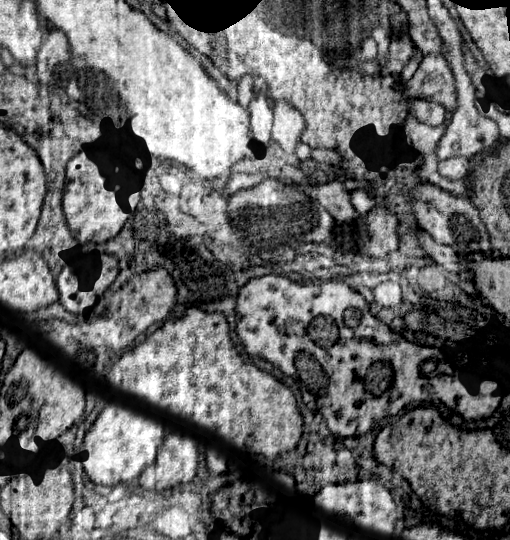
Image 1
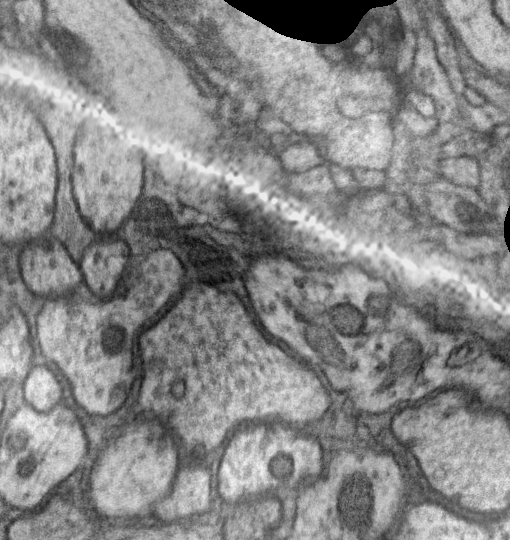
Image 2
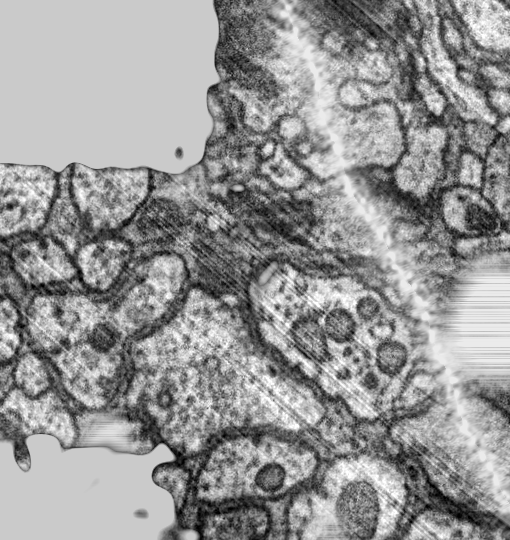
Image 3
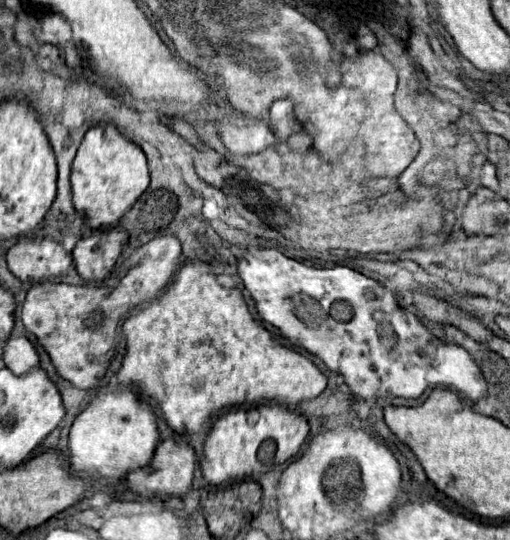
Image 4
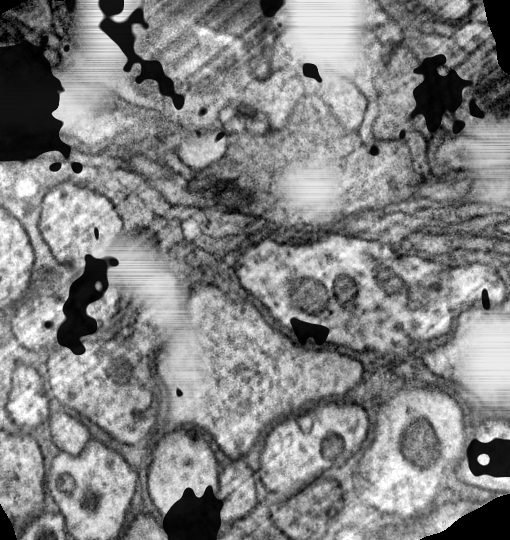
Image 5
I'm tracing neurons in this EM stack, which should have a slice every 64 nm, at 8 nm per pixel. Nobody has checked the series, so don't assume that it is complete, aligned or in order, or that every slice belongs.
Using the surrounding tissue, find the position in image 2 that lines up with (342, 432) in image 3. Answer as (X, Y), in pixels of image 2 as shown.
(346, 421)

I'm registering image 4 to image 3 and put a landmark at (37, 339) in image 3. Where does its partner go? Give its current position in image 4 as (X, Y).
(31, 327)

